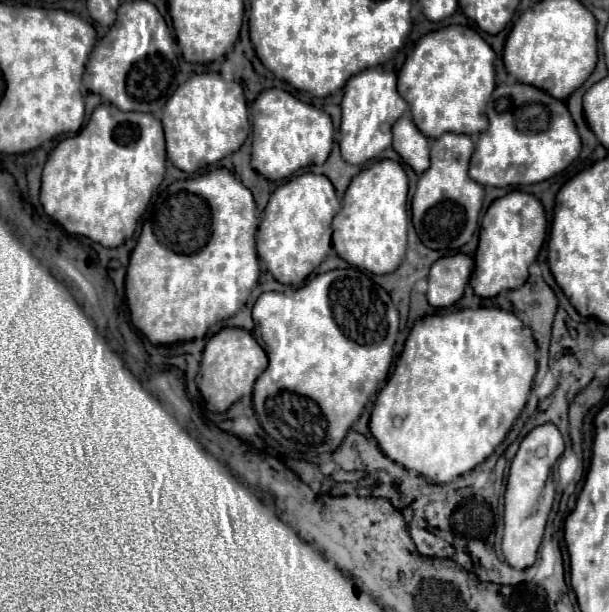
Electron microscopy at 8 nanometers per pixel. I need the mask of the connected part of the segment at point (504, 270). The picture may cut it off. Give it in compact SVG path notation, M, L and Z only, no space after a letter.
M509 191L495 199L481 221L479 247L475 253L475 271L471 275L471 287L479 297L495 297L505 289L521 287L529 273L529 265L537 259L537 253L545 241L547 219L541 201L523 191Z

